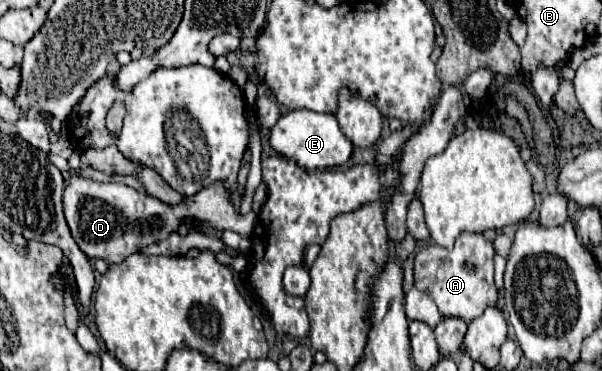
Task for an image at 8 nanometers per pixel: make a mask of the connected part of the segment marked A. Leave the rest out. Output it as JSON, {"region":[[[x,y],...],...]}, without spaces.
{"region":[[[462,232],[452,250],[446,250],[434,242],[420,248],[414,258],[414,286],[436,302],[442,316],[458,316],[466,322],[474,320],[486,306],[494,306],[498,300],[494,286],[492,242],[478,232]]]}

